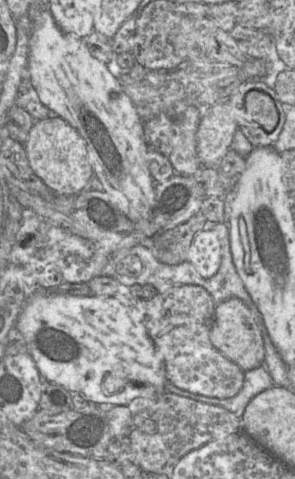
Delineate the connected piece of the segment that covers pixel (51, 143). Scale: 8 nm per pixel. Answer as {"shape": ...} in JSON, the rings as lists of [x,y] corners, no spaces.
{"shape":[[[59,116],[36,120],[24,148],[34,174],[57,195],[81,193],[94,175],[85,141],[67,121]]]}

